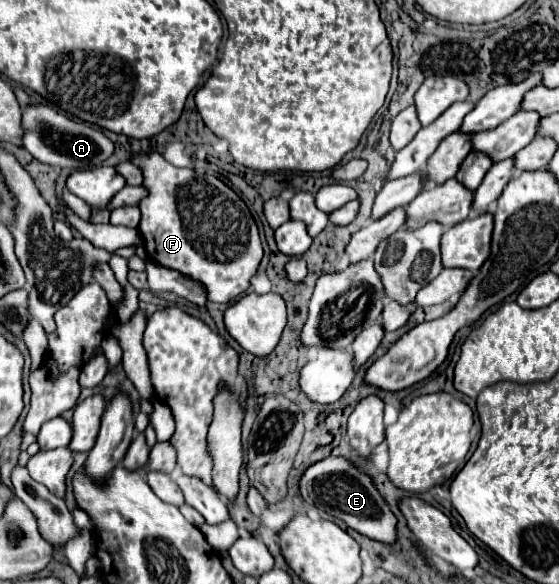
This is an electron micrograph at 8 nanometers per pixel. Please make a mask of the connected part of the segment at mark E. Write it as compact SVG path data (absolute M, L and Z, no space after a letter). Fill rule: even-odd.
M330 455L320 459L318 463L308 465L300 477L300 493L306 503L318 507L334 519L344 521L348 527L378 543L388 545L398 541L398 517L376 489L372 477L340 455Z

